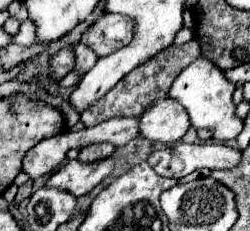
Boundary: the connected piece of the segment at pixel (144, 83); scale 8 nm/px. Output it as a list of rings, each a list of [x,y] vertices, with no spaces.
[[[190,39],[182,47],[174,47],[172,45],[170,49],[162,49],[158,55],[154,55],[146,63],[138,65],[136,69],[132,69],[126,77],[122,77],[116,83],[114,89],[108,91],[86,113],[80,115],[80,121],[86,127],[94,127],[94,125],[98,125],[98,123],[102,123],[106,119],[112,119],[112,117],[124,117],[124,115],[140,117],[148,107],[152,107],[154,101],[168,97],[168,91],[170,91],[174,79],[180,75],[182,69],[186,69],[190,65],[190,61],[196,61],[198,57],[200,57],[200,45],[198,45],[196,39]]]

